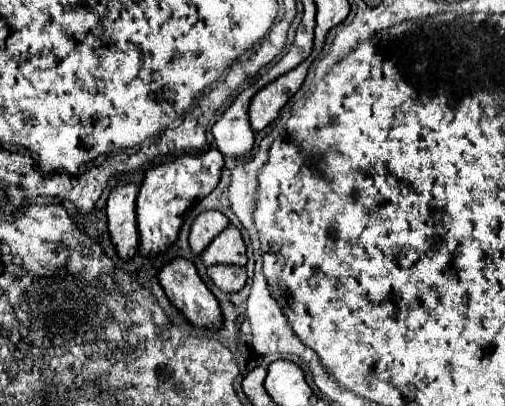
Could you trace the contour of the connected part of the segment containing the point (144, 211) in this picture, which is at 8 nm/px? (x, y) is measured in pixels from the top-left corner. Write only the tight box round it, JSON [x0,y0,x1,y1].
[136,150,224,256]

